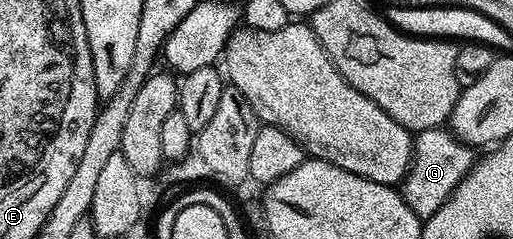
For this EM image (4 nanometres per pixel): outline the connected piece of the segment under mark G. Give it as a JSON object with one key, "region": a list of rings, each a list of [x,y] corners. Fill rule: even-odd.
{"region":[[[445,127],[424,130],[414,136],[414,157],[410,160],[410,168],[402,179],[400,191],[404,202],[412,206],[412,214],[416,214],[425,222],[429,216],[436,214],[444,202],[460,186],[460,182],[470,172],[476,159],[475,149],[456,139],[453,132]]]}

